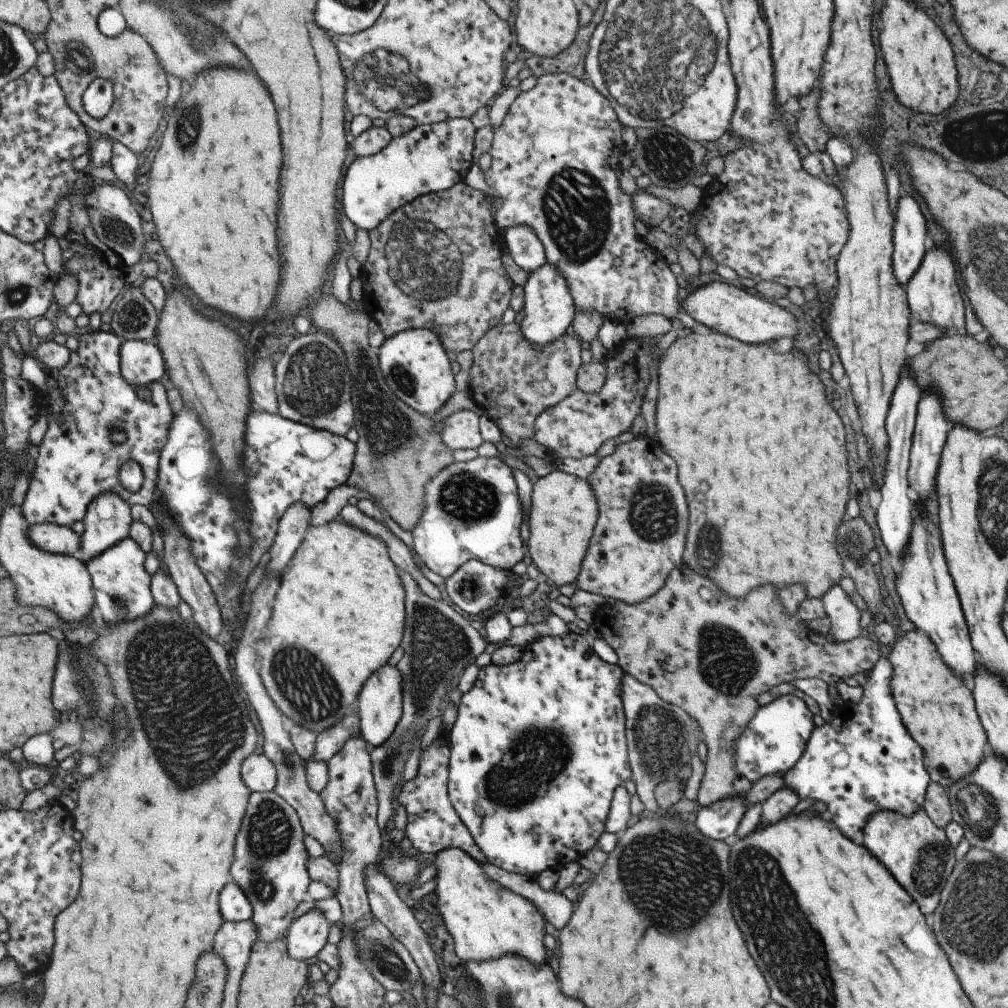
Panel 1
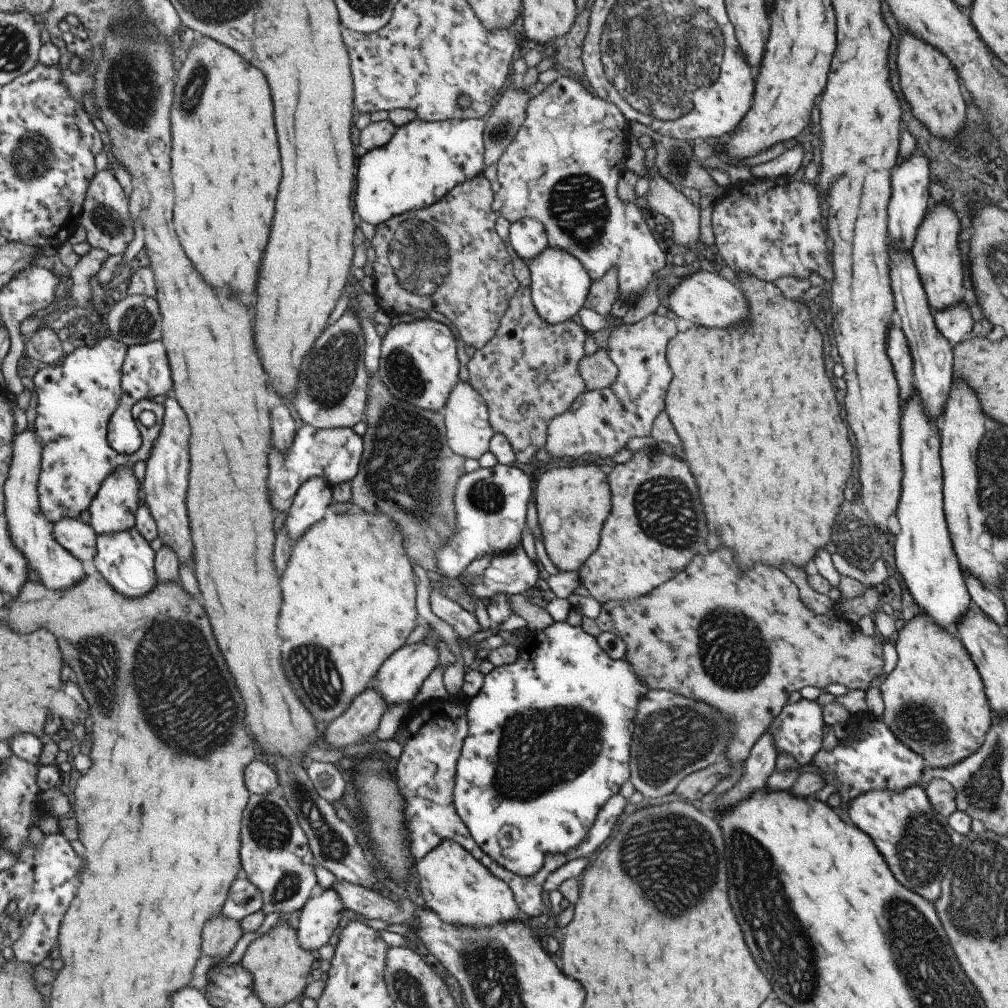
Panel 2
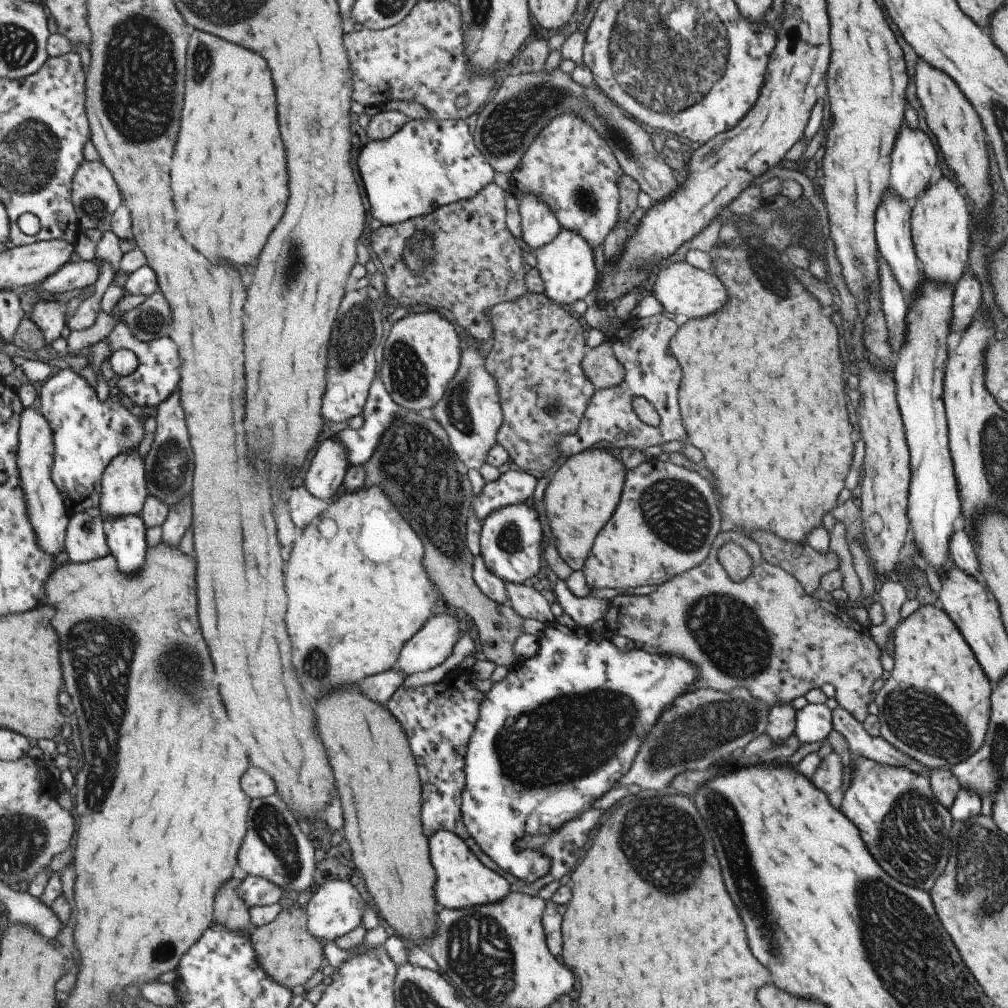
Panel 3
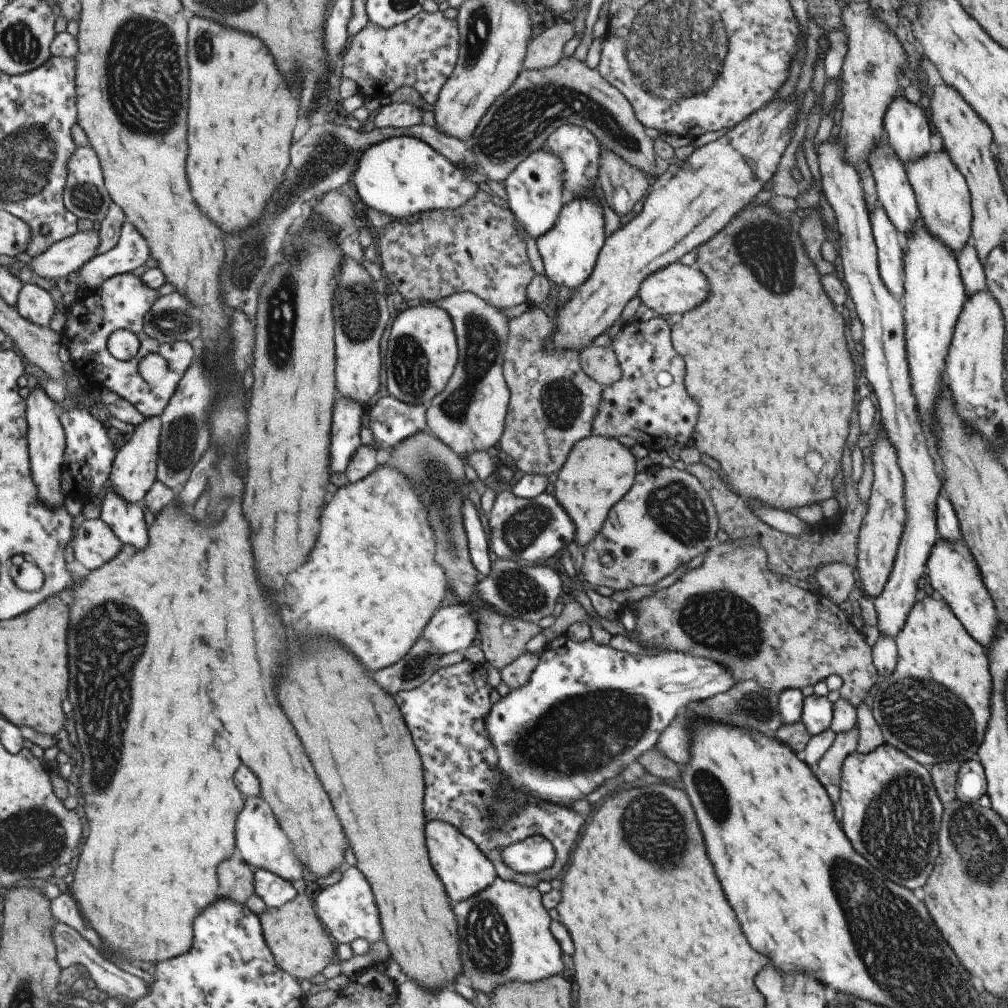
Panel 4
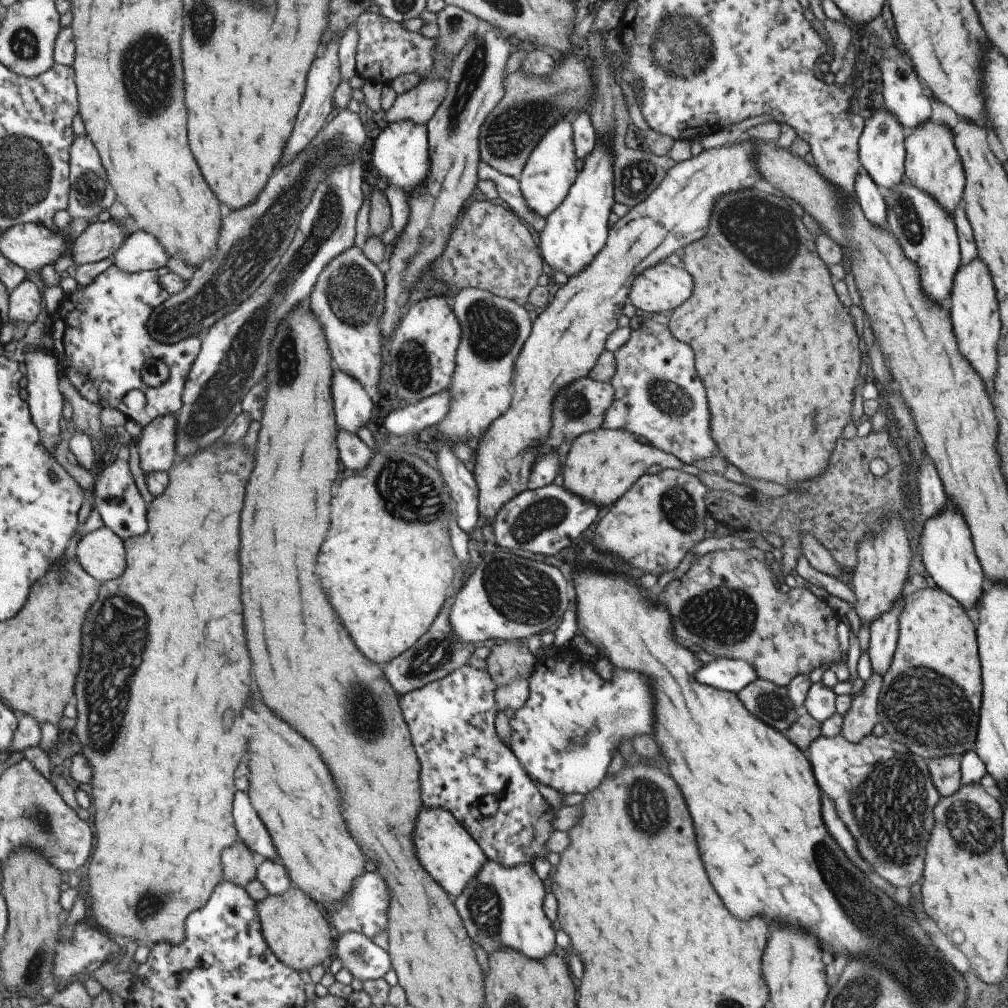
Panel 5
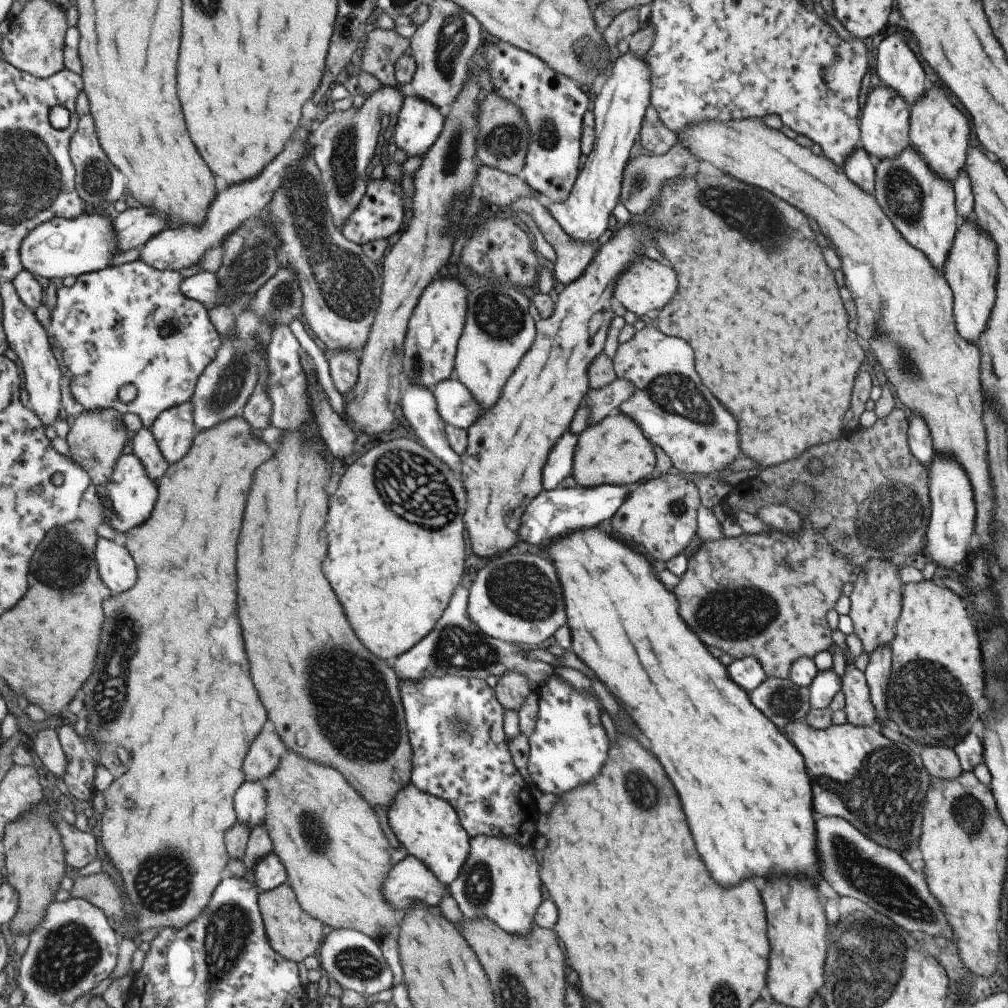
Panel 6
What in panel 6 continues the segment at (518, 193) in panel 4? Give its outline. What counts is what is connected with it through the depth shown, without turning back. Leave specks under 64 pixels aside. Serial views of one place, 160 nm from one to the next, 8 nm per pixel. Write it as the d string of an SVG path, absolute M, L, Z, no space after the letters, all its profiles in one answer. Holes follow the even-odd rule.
M490 39L481 49L481 60L494 83L494 92L517 105L531 131L530 147L520 176L541 194L546 202L567 200L579 171L582 120L590 96L585 95L571 79L556 73L540 56L515 45Z

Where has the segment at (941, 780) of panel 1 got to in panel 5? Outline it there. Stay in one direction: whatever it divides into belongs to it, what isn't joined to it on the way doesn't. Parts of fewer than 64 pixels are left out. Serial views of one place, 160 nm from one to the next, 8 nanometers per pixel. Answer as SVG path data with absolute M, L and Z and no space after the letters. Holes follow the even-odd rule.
M923 588L905 593L902 600L902 607L898 614L898 635L896 647L887 672L882 674L882 683L878 694L877 718L878 723L883 726L885 736L893 741L905 745L913 755L921 756L922 759L928 760L935 757L951 755L954 757L961 756L964 752L973 750L976 730L979 718L979 700L982 695L982 680L979 678L979 655L976 641L975 624L972 615L967 616L966 610L952 599L946 592L937 588Z

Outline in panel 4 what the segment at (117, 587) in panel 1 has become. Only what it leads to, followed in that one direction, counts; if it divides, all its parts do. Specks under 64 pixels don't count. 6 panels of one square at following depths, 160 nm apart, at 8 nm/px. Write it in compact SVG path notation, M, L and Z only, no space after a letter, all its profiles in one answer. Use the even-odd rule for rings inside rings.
M115 489L107 491L100 502L101 516L123 544L142 551L150 543L150 529L145 522L142 503L127 502Z

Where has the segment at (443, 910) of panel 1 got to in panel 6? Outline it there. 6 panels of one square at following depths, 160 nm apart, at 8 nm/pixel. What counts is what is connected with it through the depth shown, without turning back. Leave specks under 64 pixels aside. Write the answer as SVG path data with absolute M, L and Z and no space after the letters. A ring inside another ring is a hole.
M411 782L409 787L399 792L399 800L391 804L389 824L397 834L399 842L403 842L402 845L408 854L422 860L441 882L450 886L462 874L470 856L473 840L468 830L463 828L460 816L450 802L421 790Z

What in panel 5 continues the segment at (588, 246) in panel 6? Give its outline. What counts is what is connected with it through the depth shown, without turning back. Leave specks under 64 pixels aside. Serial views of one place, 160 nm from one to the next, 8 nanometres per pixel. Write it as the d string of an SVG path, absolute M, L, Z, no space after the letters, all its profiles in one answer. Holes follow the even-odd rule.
M481 164L479 178L491 179L497 185L500 192L500 201L518 214L524 221L529 223L535 231L541 234L546 229L547 217L537 214L527 202L526 196L520 187L519 178L512 177L489 164Z

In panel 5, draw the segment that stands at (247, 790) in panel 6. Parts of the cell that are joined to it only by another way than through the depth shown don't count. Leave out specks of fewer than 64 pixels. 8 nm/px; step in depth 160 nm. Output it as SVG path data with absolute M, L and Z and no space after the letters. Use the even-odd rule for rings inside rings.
M239 792L239 796L235 798L235 824L240 840L257 858L281 861L274 840L266 824L259 818L247 792Z

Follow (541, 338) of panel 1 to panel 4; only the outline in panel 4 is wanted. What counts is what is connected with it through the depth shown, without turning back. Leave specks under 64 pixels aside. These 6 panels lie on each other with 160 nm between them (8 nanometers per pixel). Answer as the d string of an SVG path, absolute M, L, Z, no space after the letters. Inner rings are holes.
M581 195L579 198L563 200L555 226L536 239L539 254L543 260L545 275L559 286L564 284L571 293L589 278L594 270L595 258L606 240L603 234L603 214L595 197Z

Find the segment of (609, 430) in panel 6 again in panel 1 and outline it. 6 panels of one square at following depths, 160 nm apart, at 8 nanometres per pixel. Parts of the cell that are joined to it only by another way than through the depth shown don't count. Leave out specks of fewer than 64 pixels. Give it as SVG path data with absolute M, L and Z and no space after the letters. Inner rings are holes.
M555 468L534 484L527 549L531 560L555 586L577 582L598 515L598 504L587 479Z

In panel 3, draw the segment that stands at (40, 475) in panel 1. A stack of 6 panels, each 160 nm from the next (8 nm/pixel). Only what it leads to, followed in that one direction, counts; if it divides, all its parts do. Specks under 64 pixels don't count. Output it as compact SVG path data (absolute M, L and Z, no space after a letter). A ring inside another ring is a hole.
M63 364L44 384L38 396L40 411L54 429L56 453L52 476L62 492L68 512L73 516L85 513L89 508L99 508L105 469L122 452L137 450L145 438L145 417L133 416L134 408L126 402L106 398L101 403L87 380L73 370L67 370Z

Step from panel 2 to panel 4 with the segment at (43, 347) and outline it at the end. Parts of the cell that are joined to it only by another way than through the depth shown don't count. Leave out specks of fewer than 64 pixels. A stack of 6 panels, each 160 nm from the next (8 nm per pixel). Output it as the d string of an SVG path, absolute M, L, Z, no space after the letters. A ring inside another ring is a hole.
M27 283L22 287L16 302L18 311L26 319L42 327L51 326L51 320L57 310L53 296L47 291L35 283Z

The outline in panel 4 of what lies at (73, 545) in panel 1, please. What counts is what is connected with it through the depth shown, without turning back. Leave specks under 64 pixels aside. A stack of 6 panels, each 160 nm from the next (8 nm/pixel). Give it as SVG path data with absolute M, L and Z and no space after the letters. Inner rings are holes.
M80 519L71 557L90 571L110 563L124 547L122 540L103 519Z

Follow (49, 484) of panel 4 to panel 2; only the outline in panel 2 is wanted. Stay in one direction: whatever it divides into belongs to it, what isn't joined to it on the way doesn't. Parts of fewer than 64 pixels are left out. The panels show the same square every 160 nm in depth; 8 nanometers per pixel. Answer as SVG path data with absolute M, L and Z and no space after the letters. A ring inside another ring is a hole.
M35 427L24 429L14 440L14 460L11 476L6 484L6 515L10 526L11 538L25 553L30 568L34 570L42 583L50 589L66 590L86 578L89 566L69 552L54 535L56 523L50 521L42 511L38 484L42 471L43 444Z

